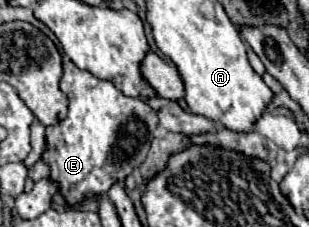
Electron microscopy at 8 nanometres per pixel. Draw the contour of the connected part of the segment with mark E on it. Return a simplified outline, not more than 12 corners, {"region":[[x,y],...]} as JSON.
{"region":[[64,56],[68,116],[42,160],[76,204],[140,166],[158,128],[142,98]]}

